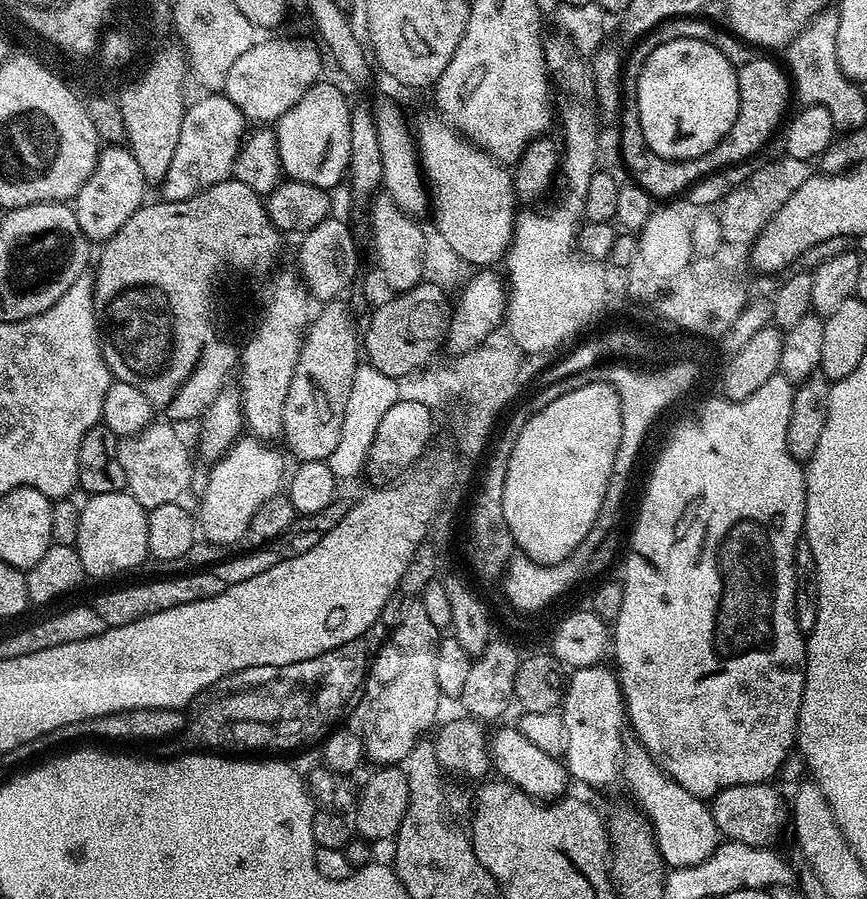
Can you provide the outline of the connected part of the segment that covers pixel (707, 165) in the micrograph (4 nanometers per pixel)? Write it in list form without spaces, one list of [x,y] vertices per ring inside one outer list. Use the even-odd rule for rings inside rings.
[[[677,16],[670,20],[663,20],[661,24],[654,26],[647,34],[641,36],[639,40],[631,45],[632,53],[629,56],[627,53],[626,59],[622,64],[620,102],[618,105],[618,113],[620,112],[620,156],[624,159],[625,170],[632,175],[631,183],[648,192],[652,198],[660,202],[668,202],[681,194],[687,193],[692,185],[697,184],[699,180],[705,180],[707,176],[713,176],[718,170],[751,161],[756,156],[752,148],[756,148],[759,153],[763,153],[770,144],[770,142],[764,139],[764,136],[772,140],[778,132],[775,128],[734,128],[730,126],[730,130],[720,139],[718,146],[706,150],[706,154],[702,154],[698,158],[690,158],[689,160],[667,160],[658,154],[654,154],[654,150],[650,150],[650,146],[645,142],[644,135],[640,129],[640,115],[636,109],[636,79],[646,62],[646,58],[650,58],[650,54],[654,54],[654,50],[658,50],[658,46],[662,46],[666,42],[674,42],[678,38],[692,38],[692,19],[692,16]]]

